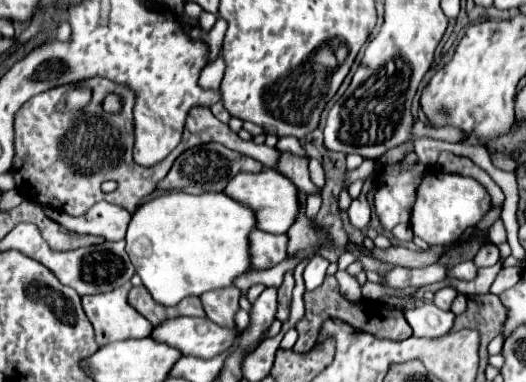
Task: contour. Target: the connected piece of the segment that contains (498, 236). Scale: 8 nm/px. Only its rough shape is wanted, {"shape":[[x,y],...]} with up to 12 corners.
{"shape":[[501,219],[490,228],[488,238],[495,245],[506,241]]}

